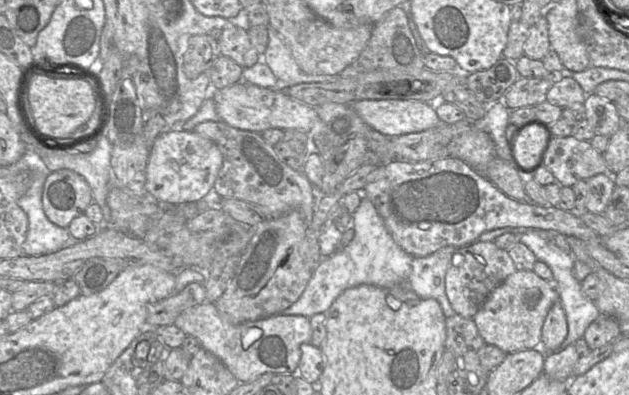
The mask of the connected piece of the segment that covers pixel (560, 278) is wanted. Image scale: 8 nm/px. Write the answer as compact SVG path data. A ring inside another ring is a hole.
M530 229L525 233L520 234L520 241L528 246L535 254L537 260L546 263L553 274L553 285L555 286L559 302L561 303L566 315L568 334L559 349L565 348L573 344L576 340L583 338L586 328L601 314L596 304L588 299L581 290L581 282L579 282L574 275L574 261L573 253L566 252L559 248L554 242L545 239L539 234L538 229Z

